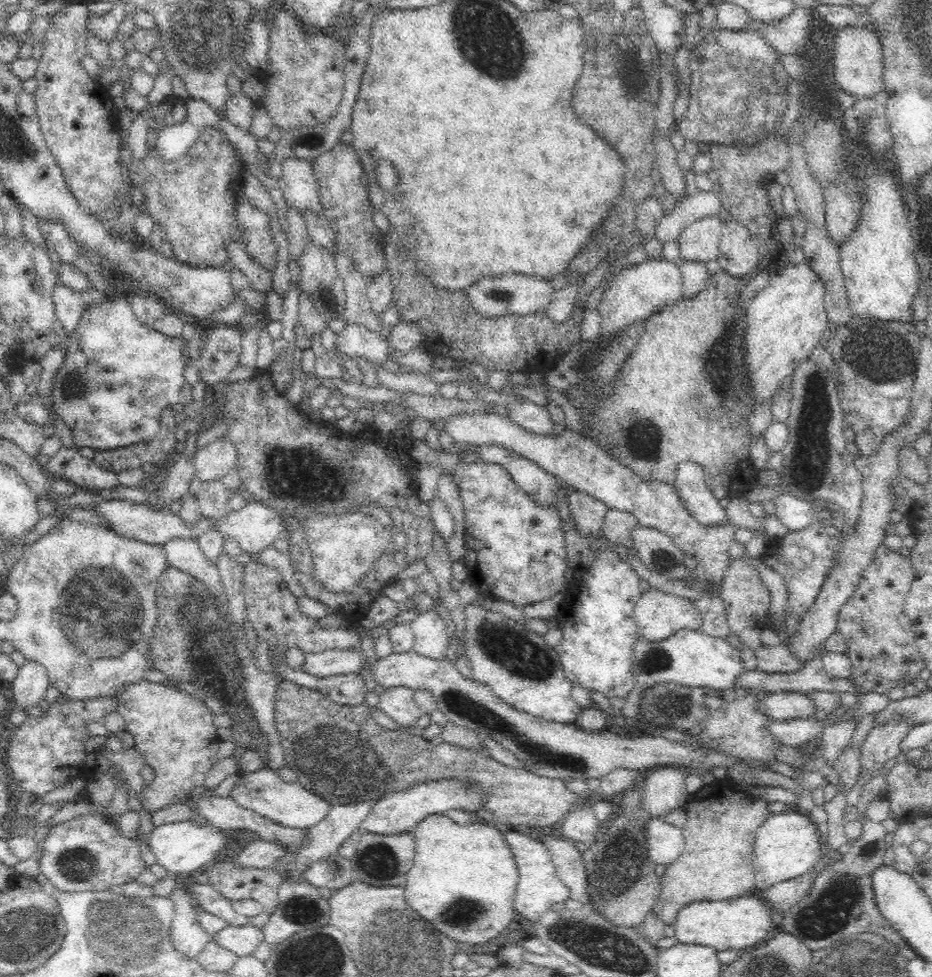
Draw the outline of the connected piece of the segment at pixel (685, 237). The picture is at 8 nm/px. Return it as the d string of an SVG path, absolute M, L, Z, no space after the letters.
M719 214L695 220L679 234L680 259L707 264L717 260L723 217Z

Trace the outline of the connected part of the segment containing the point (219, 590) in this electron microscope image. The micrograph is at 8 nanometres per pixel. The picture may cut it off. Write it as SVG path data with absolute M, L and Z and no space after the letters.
M181 536L170 538L168 542L164 543L163 548L166 550L165 557L168 568L186 572L187 575L202 580L207 591L215 596L221 610L225 612L222 615L224 615L229 629L230 617L227 617L227 600L215 562L210 562L204 556L197 541L189 538L182 538Z

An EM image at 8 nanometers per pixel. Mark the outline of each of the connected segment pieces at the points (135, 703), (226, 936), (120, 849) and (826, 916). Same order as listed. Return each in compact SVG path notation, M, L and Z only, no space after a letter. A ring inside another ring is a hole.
M140 679L136 684L129 686L120 696L116 710L122 715L125 730L132 734L134 746L146 759L146 765L156 772L156 780L146 784L138 798L142 801L149 813L154 813L163 807L175 804L177 801L190 796L192 790L204 786L208 772L214 768L219 758L216 745L220 739L214 727L214 714L208 705L200 698L180 689L172 689L163 683L148 683Z
M251 924L243 927L228 926L212 939L237 957L252 955L264 941L262 931Z
M95 813L75 817L68 822L62 822L53 826L48 838L43 841L41 848L44 850L39 858L39 870L46 876L50 889L66 892L67 894L80 894L79 892L93 892L103 894L111 892L114 887L126 883L133 883L148 870L148 866L142 859L142 850L138 839L124 837L118 828L110 822L110 817Z
M860 815L859 820L864 825L864 836L852 843L850 851L839 860L831 860L830 865L822 868L822 872L814 876L806 896L777 921L780 930L796 936L811 951L821 951L860 933L877 934L897 946L906 946L904 939L890 928L878 911L873 889L873 872L885 865L883 858L890 843L889 833L882 824L876 824L868 817Z

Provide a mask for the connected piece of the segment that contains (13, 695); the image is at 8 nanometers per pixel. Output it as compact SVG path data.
M26 661L24 666L19 668L9 697L15 708L28 714L30 710L42 706L50 687L52 686L46 669L38 663Z

